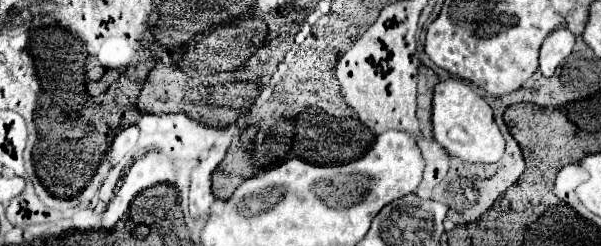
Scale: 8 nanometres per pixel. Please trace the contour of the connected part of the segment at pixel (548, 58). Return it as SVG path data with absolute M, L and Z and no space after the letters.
M557 29L553 35L549 35L549 39L545 39L543 47L541 47L541 73L545 77L551 77L555 73L555 69L561 65L561 61L571 53L575 43L575 37L565 29Z

